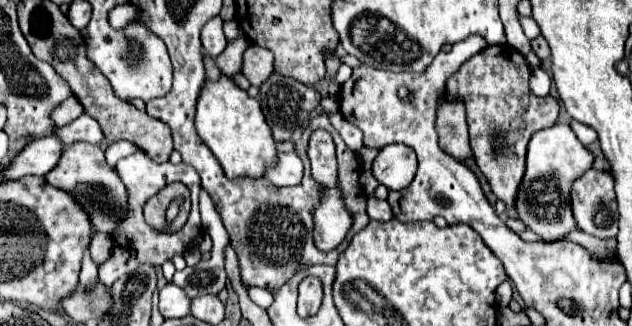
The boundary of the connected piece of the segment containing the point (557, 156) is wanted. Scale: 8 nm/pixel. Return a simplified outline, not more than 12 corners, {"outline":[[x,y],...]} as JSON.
{"outline":[[569,124],[533,134],[517,216],[547,242],[575,230],[569,184],[593,154]]}

